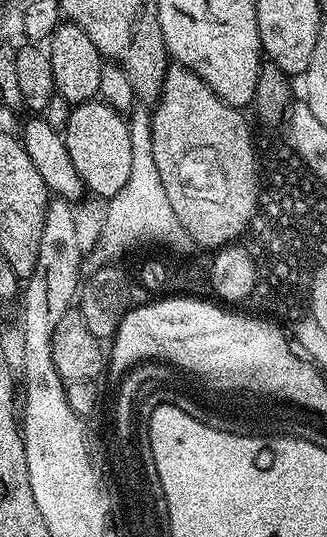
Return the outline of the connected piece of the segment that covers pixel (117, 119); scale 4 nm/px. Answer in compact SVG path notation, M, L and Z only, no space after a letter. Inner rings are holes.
M100 99L86 100L84 104L76 105L70 111L63 135L67 154L71 154L71 166L75 166L79 178L90 193L93 191L97 196L108 198L123 190L124 183L131 176L131 134L126 117L122 113L116 112L110 104Z

